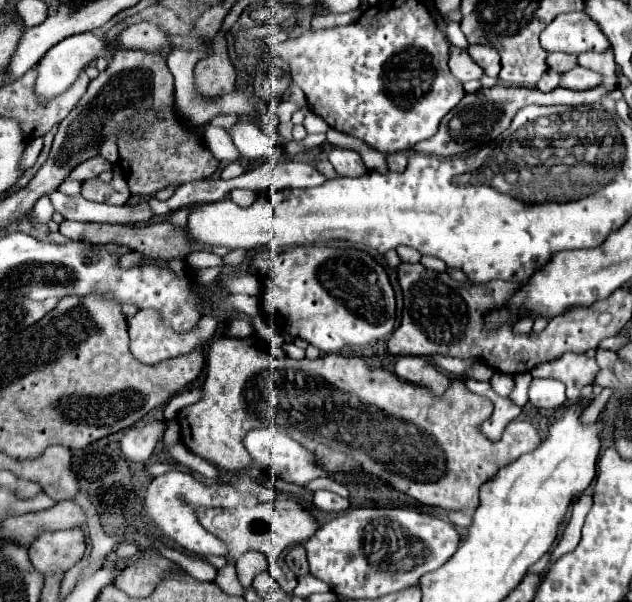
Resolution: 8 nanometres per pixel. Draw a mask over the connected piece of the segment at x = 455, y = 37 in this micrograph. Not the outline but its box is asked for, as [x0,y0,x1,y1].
[446,21,468,49]

